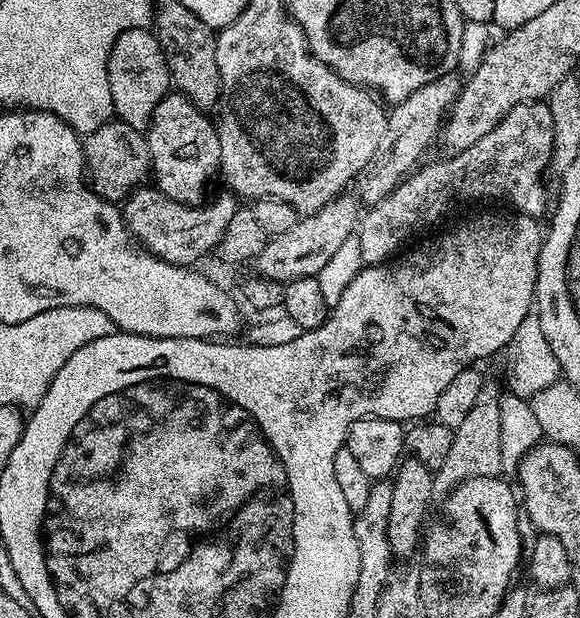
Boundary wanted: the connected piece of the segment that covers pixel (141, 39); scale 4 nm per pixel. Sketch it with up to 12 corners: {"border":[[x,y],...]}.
{"border":[[155,32],[120,33],[108,60],[115,116],[147,130],[170,92]]}

